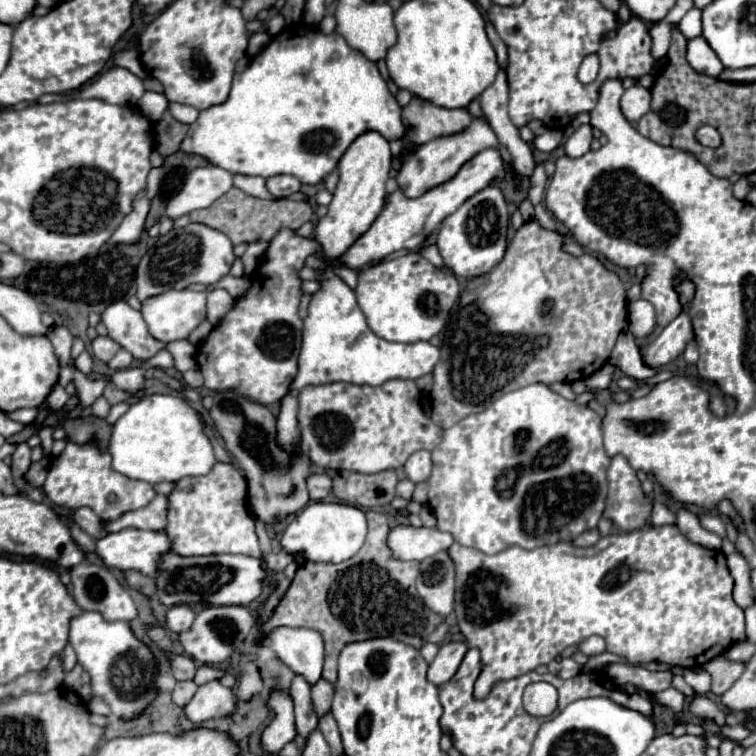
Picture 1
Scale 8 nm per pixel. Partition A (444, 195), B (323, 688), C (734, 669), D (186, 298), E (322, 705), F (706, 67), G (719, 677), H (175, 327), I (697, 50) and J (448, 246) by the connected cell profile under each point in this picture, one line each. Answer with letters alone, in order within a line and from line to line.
A
B E
C G
D H
F I
J

